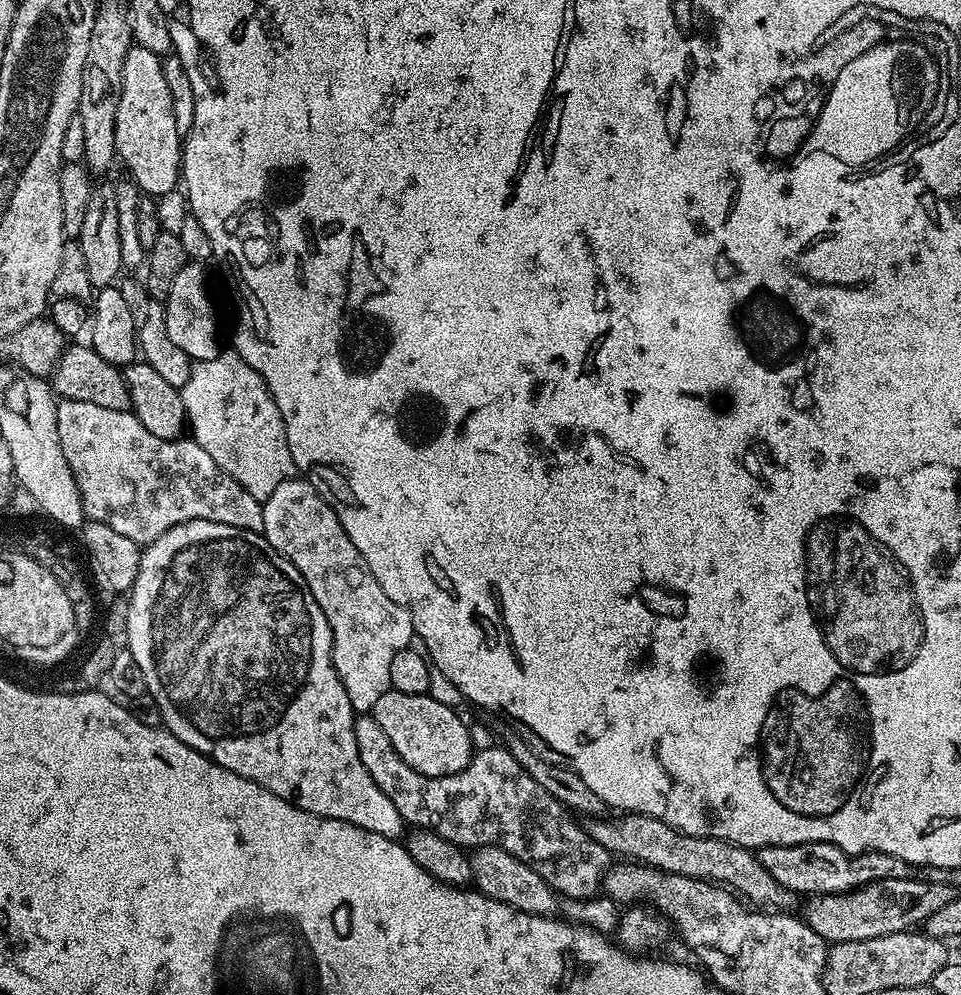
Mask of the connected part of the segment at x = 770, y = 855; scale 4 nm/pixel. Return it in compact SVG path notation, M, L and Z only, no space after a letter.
M768 844L759 849L758 857L764 867L786 890L794 894L849 892L875 880L909 878L910 865L902 858L881 852L863 852L861 856L847 856L833 844Z

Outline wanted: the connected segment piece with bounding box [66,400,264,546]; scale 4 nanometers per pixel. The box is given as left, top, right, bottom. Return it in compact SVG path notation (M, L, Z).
M67 401L68 424L66 420L66 451L68 465L76 479L78 490L84 499L84 514L88 520L97 520L110 530L118 530L130 538L130 542L147 546L162 538L166 530L179 524L205 520L206 522L222 522L226 526L238 526L242 530L263 533L264 506L256 500L246 489L202 446L198 446L191 438L167 440L157 438L138 422L131 411L106 410L106 406L94 406L90 402Z

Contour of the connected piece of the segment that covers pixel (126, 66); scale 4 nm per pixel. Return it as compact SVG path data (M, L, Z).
M132 47L126 54L126 58L122 62L122 90L118 98L118 110L116 111L116 121L114 122L114 138L116 139L116 155L119 163L124 163L124 168L129 172L127 174L130 180L137 185L140 192L148 198L159 198L177 191L178 185L182 180L182 134L178 130L178 126L174 126L174 105L170 102L170 89L166 86L166 74L162 74L162 66L164 61L158 53L151 53L150 50Z

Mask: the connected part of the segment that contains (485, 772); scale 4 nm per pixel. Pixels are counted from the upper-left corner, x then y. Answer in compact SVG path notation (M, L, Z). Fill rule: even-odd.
M370 714L356 716L354 742L358 742L358 758L362 758L362 766L366 766L378 790L382 790L382 794L394 802L394 810L398 810L405 825L430 828L465 850L498 846L506 850L506 854L514 854L514 858L526 862L530 870L534 870L556 893L568 900L586 900L601 891L604 876L610 867L610 854L598 846L594 838L590 838L587 827L573 813L553 796L546 794L546 790L542 790L542 786L538 786L538 782L526 774L524 767L512 757L507 747L497 746L476 752L468 767L458 774L427 776L410 767L398 754L398 750L390 746L390 738L386 738L382 726L378 726Z

